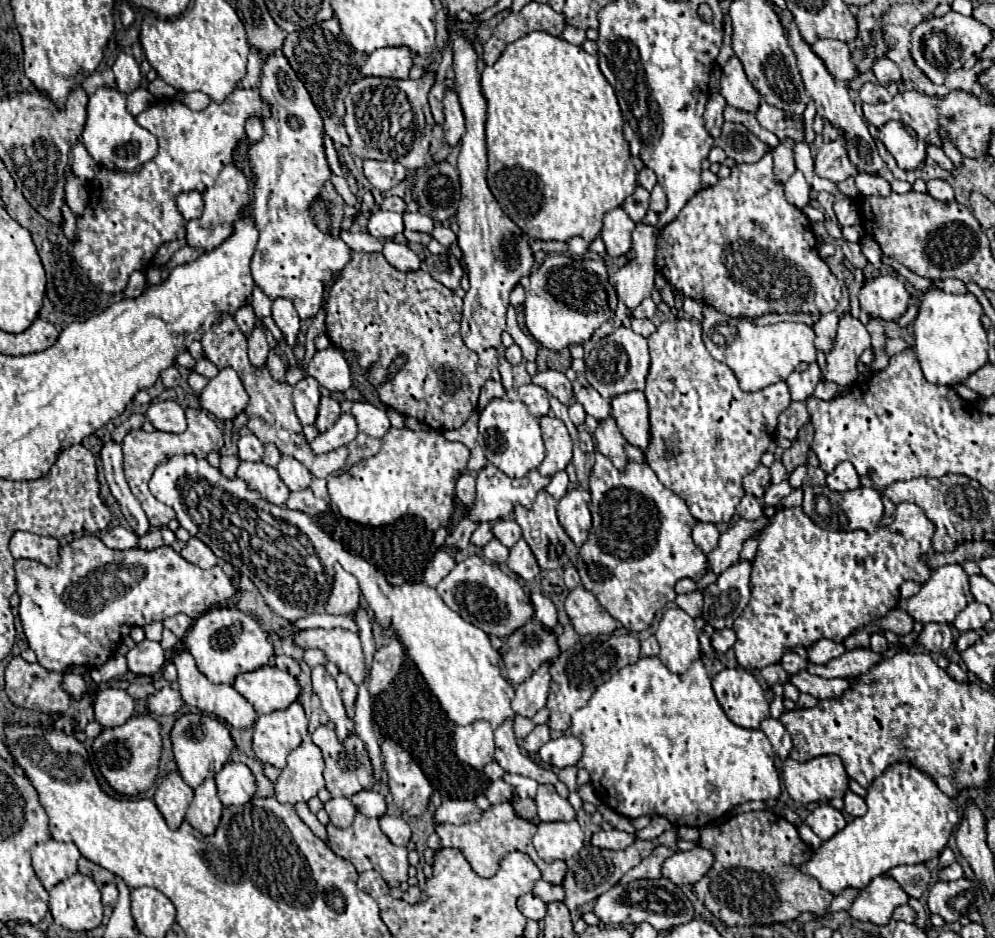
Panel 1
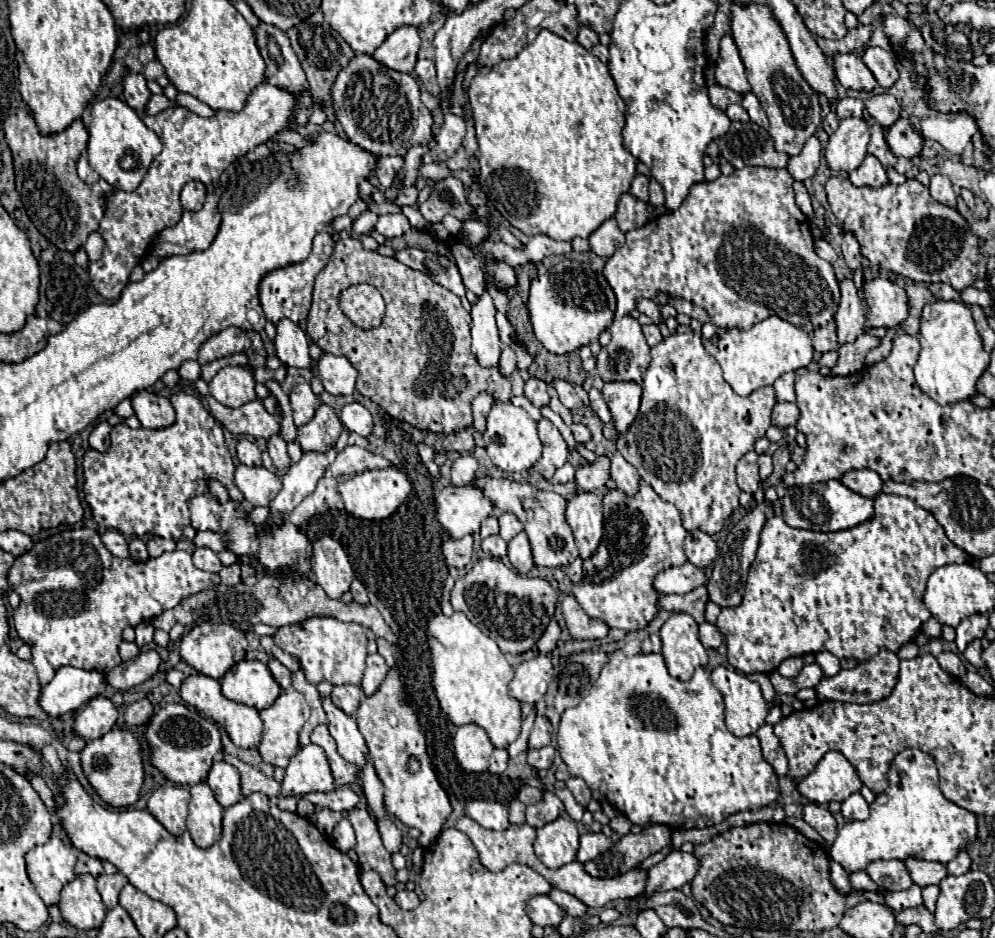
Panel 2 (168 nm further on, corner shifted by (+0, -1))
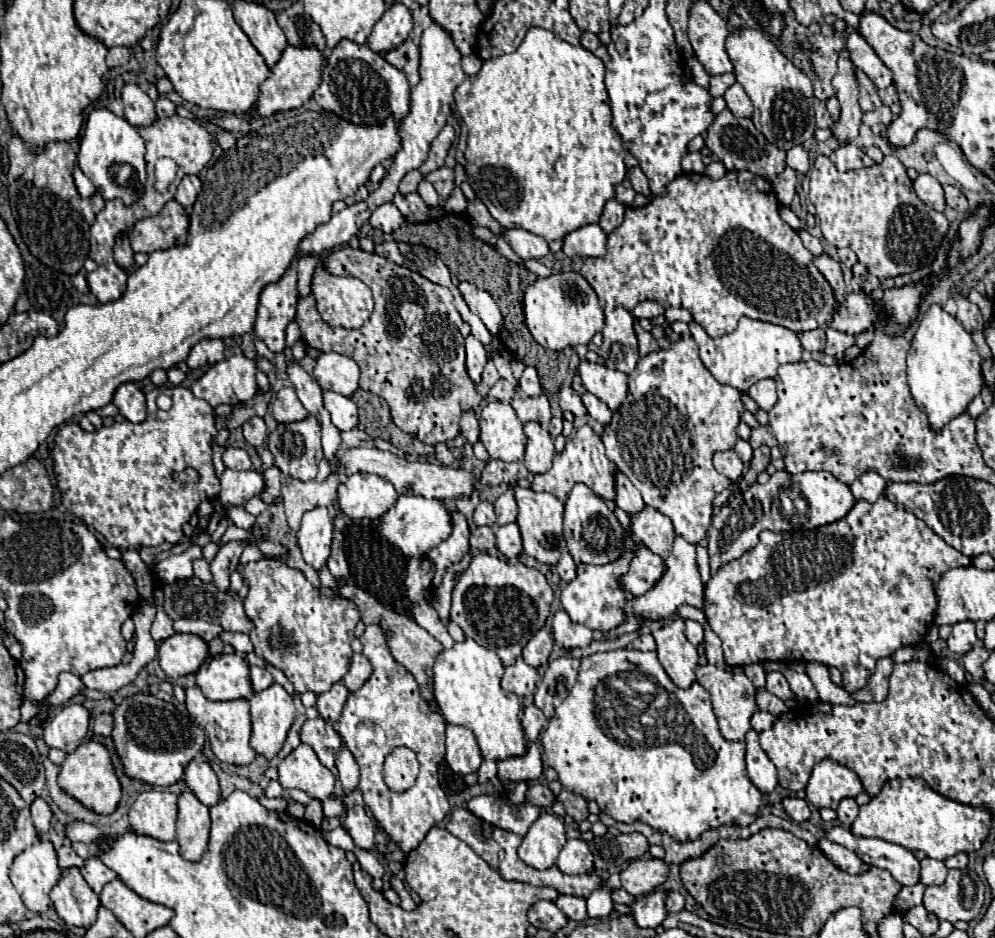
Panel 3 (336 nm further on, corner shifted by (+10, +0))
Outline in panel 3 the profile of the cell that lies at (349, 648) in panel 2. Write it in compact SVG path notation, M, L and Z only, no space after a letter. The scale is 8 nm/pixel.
M280 558L238 564L236 570L248 584L244 612L254 624L250 632L254 654L280 668L300 694L308 690L322 694L340 682L350 668L350 642L360 622L358 606L340 596L338 588L312 586L300 570L286 566Z

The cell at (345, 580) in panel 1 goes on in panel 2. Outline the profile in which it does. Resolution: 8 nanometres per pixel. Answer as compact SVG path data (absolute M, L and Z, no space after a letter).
M324 537L314 543L314 575L316 583L326 591L330 599L340 599L350 591L354 579L354 569L344 553L342 545L330 537Z

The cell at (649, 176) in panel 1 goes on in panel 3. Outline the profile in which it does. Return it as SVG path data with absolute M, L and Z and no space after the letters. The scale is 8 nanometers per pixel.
M624 178L624 180L616 186L616 196L614 196L614 198L616 198L620 204L624 204L624 206L632 206L634 196L636 196L636 192L634 192L630 180Z

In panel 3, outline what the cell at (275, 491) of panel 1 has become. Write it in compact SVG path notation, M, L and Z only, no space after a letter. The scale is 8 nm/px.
M226 468L220 476L220 486L222 490L218 494L218 502L222 506L242 506L262 492L264 480L262 474L258 474L256 470L240 472Z

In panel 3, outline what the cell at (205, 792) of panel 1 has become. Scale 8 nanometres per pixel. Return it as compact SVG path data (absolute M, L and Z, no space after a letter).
M190 790L178 796L178 846L180 856L188 862L198 862L208 848L210 814Z

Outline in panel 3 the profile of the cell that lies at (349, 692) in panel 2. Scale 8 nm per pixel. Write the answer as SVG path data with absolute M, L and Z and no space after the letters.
M342 682L334 684L328 692L320 694L320 696L318 696L318 704L316 704L320 716L322 716L326 722L336 724L338 718L340 718L340 714L342 714L342 708L344 708L344 704L346 704L348 694L350 694L350 692L348 692L348 688L346 688Z

